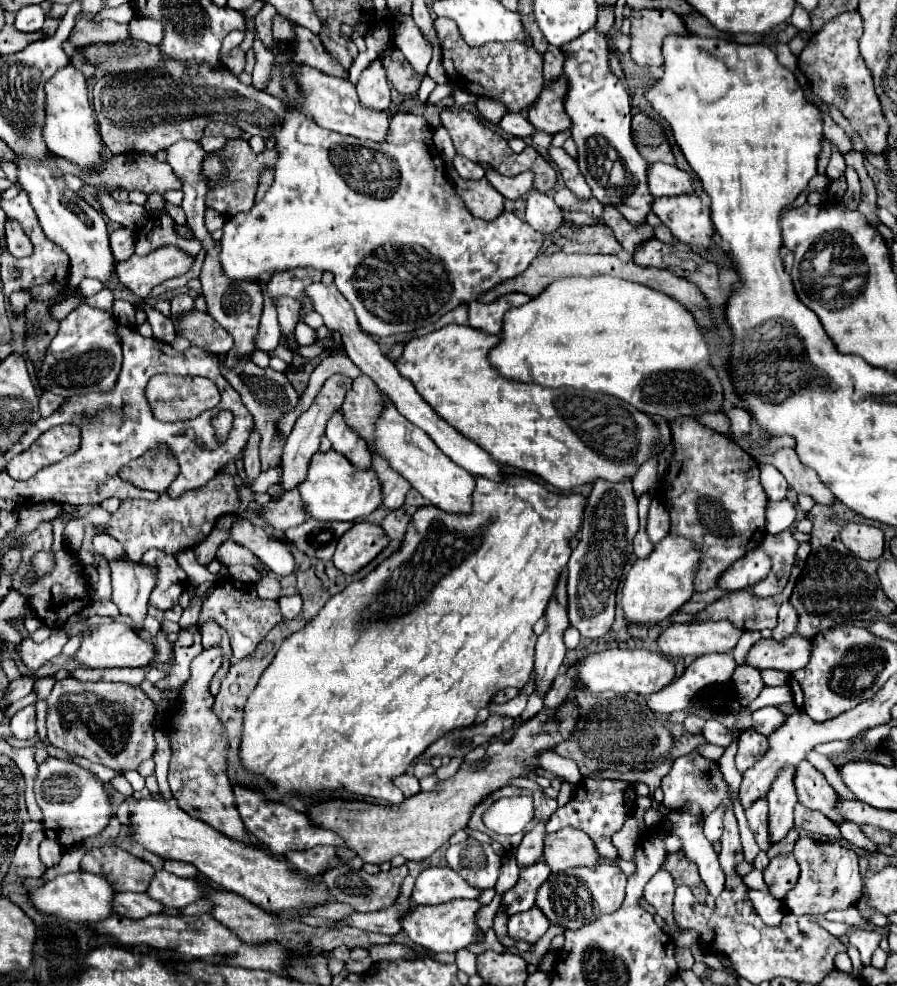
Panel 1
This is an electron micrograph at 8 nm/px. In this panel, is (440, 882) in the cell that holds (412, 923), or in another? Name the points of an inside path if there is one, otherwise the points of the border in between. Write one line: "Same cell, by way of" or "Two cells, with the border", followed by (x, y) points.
Two cells, with the border (413, 905), (436, 906), (456, 899), (477, 899)

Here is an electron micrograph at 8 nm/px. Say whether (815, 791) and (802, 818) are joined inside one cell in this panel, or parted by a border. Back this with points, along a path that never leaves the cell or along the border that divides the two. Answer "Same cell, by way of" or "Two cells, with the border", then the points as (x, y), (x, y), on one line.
Two cells, with the border (798, 803), (803, 804), (803, 806), (806, 806), (811, 810), (821, 812), (821, 814), (827, 816), (829, 820), (832, 820), (836, 825), (839, 825)

